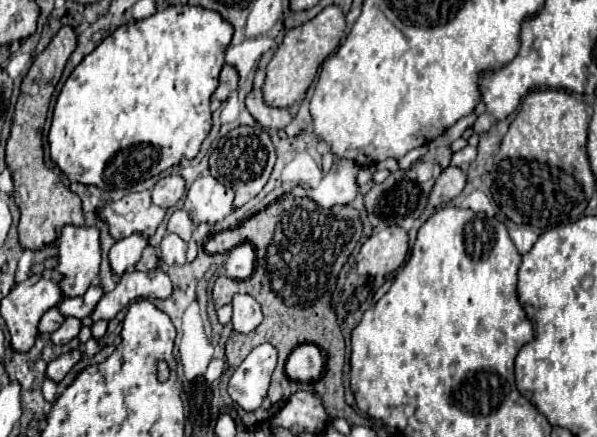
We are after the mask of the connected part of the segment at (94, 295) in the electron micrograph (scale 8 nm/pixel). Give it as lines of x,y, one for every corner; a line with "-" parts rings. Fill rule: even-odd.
90,286
82,298
80,296
74,298
64,297
58,306
58,310
62,312
64,318
74,316
78,320
84,320
96,308
96,304
102,298
102,294
104,292
102,292
100,286

